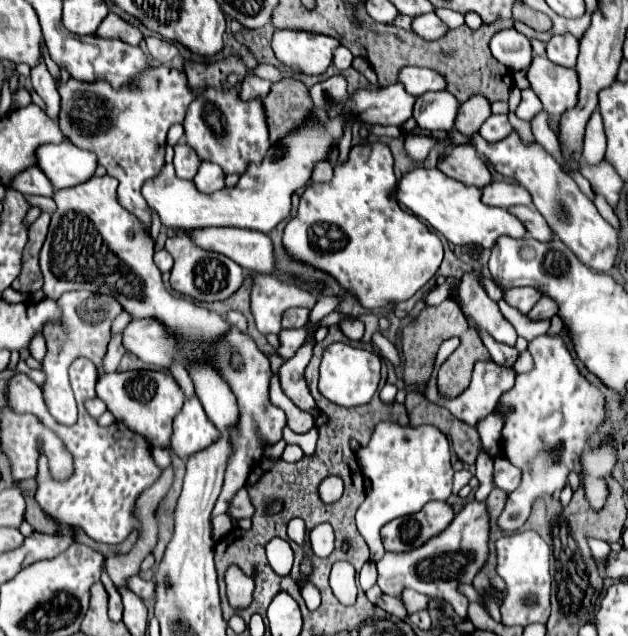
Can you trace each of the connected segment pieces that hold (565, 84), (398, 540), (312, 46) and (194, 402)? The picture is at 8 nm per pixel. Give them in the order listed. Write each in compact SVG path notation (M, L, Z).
M534 56L528 66L530 88L538 94L544 104L544 110L560 118L562 112L574 108L578 104L578 76L576 70L558 66L548 58Z
M430 502L416 514L396 518L382 528L384 550L410 552L420 548L424 540L446 530L454 516L456 512L448 502Z
M276 30L272 38L276 58L294 74L308 76L324 74L332 64L334 48L338 46L336 38L298 30Z
M196 396L186 398L180 414L174 418L172 450L180 458L188 458L190 454L216 442L216 438L218 438L218 430L208 420L200 400Z

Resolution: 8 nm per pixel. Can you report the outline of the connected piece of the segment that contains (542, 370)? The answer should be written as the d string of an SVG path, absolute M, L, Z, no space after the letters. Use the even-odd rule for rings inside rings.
M542 334L538 338L534 338L528 344L528 352L534 358L534 370L528 374L518 374L516 376L516 384L512 390L508 390L502 398L498 408L508 408L514 406L516 412L506 414L506 426L502 430L502 450L506 454L506 458L522 468L522 484L510 494L508 504L504 508L504 512L498 518L498 526L504 530L516 530L520 528L526 518L530 516L530 508L532 502L542 496L542 494L554 494L558 490L564 488L564 484L568 482L568 474L570 470L574 470L574 462L576 458L588 448L590 438L594 436L594 432L606 422L608 418L608 410L606 410L606 398L602 394L602 390L592 384L576 366L566 342L560 336L550 336L550 334Z

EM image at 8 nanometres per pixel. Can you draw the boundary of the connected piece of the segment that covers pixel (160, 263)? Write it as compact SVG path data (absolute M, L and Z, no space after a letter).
M160 250L154 254L154 262L162 272L170 272L172 270L172 256L166 250Z

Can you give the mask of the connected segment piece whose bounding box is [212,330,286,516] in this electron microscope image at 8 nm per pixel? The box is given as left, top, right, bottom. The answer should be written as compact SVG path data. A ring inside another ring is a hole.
M232 330L230 336L226 336L222 340L222 344L216 346L216 366L220 368L222 376L228 380L228 384L232 386L232 392L238 398L238 406L240 406L240 426L238 432L232 438L234 444L234 456L230 458L230 464L226 468L226 478L224 478L224 488L222 494L212 510L212 516L218 514L226 514L230 500L234 498L234 494L246 484L250 466L262 456L262 448L260 442L264 444L276 444L282 438L282 428L286 426L286 414L284 410L272 406L268 402L268 384L270 384L270 360L258 350L256 342L242 334L240 330Z

